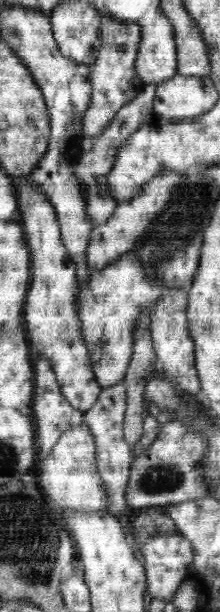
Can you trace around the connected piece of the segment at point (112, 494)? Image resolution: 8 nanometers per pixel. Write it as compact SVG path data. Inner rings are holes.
M118 382L114 385L103 388L96 403L82 413L80 424L86 424L94 436L96 446L96 463L104 487L107 493L109 506L107 510L119 516L122 511L126 511L126 485L128 485L128 475L130 475L130 463L133 461L133 446L126 441L123 430L123 421L127 408L127 387L126 382Z

